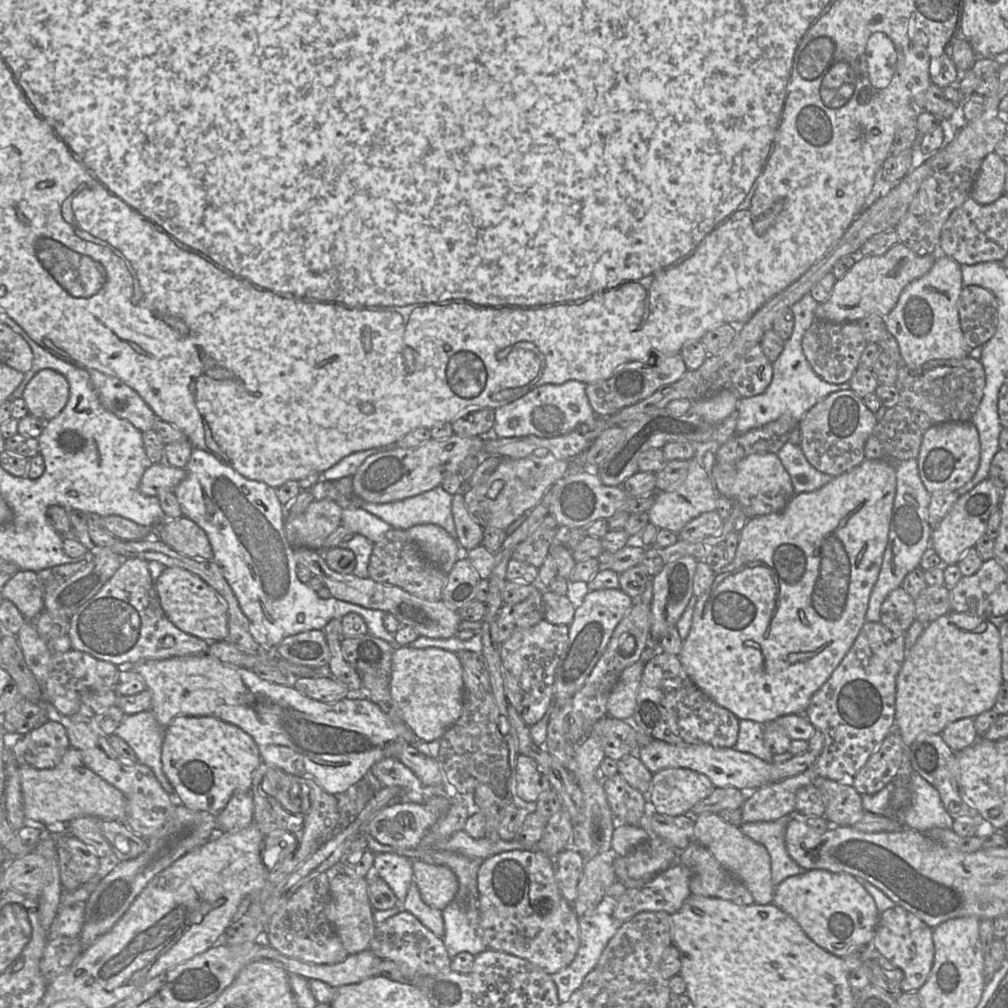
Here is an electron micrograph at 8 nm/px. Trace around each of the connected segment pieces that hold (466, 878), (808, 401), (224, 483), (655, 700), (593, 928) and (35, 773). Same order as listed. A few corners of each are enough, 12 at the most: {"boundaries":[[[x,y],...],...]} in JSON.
{"boundaries":[[[398,849],[447,866],[457,894],[442,910],[449,957],[488,949],[479,929],[477,872],[483,859],[438,849]],[[819,303],[790,309],[794,328],[764,393],[739,398],[735,434],[782,416],[800,422],[821,399],[850,390],[820,378],[802,350]],[[193,448],[173,490],[261,646],[356,613],[296,575],[286,507]],[[678,656],[645,663],[630,721],[679,746],[733,748],[739,720]],[[605,895],[579,918],[580,944],[551,975],[560,1003],[581,987],[623,924]],[[70,746],[51,769],[19,766],[24,815],[124,822],[126,797]]]}

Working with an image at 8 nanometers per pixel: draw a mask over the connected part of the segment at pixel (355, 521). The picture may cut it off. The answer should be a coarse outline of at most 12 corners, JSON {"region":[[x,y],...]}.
{"region":[[345,508],[341,525],[372,543],[391,525],[361,508]]}

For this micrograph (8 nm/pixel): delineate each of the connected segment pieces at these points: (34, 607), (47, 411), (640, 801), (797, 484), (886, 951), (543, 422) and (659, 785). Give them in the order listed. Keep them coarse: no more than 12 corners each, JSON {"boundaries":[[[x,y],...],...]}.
{"boundaries":[[[33,571],[1,588],[26,621],[44,610],[43,587]],[[42,369],[22,399],[29,414],[56,417],[69,399],[69,383]],[[619,773],[602,778],[616,820],[639,826],[643,794]],[[796,444],[777,456],[795,494],[818,490],[833,479],[814,468]],[[899,905],[871,945],[916,992],[934,962],[933,929]],[[575,380],[495,409],[492,435],[554,438],[596,415]],[[688,768],[654,773],[657,813],[687,815],[715,786]]]}

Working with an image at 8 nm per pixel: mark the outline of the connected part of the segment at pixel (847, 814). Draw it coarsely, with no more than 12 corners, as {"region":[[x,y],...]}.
{"region":[[818,777],[824,818],[853,826],[863,815],[862,795],[850,782]]}

